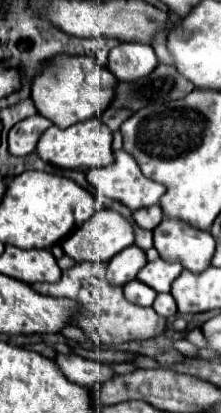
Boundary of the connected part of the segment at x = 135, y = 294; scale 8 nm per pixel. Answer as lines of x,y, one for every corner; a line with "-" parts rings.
130,281
128,285
124,285
124,295
130,303
136,303
140,307
150,307
156,299
156,291
138,281

